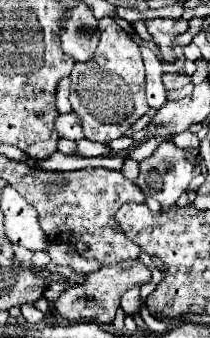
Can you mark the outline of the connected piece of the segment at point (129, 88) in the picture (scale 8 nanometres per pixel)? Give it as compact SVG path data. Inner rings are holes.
M113 18L99 20L101 32L95 58L85 64L75 64L69 102L83 124L85 138L107 144L123 136L131 124L149 112L145 100L145 66L137 44L113 22Z

